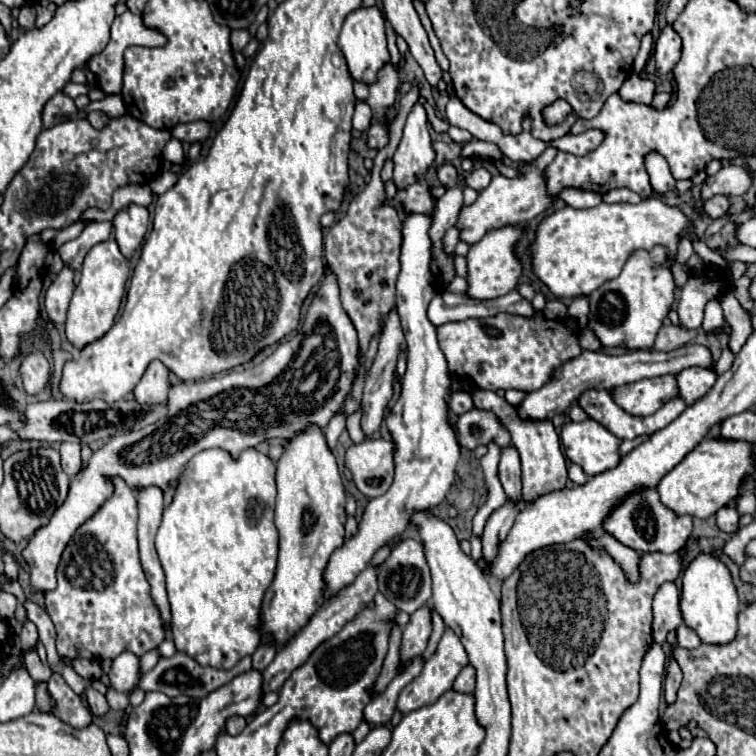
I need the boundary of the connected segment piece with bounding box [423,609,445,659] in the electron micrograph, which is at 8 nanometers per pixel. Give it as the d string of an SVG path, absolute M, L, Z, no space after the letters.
M431 609L431 621L433 621L433 633L431 633L429 645L427 645L425 653L423 653L423 657L425 657L425 659L429 659L429 657L435 653L435 649L437 649L437 643L439 643L441 635L443 635L443 629L445 629L445 623L443 623L443 619L441 619L441 617L439 617L439 613L435 613L433 609Z

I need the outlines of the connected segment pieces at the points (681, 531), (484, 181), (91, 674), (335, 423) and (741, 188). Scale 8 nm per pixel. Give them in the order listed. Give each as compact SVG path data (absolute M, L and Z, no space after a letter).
M651 487L651 489L637 489L635 493L623 497L623 501L619 501L619 505L615 505L615 509L611 509L611 513L605 517L603 529L617 541L639 553L653 553L653 551L675 553L683 549L687 537L691 535L693 523L689 515L677 515L675 511L667 509L659 501L657 487Z
M475 169L475 171L471 171L469 175L467 175L467 179L465 179L465 183L469 185L469 187L473 187L475 191L483 191L487 185L489 185L489 181L491 181L491 173L487 171L487 169Z
M71 659L71 665L75 669L77 675L81 675L83 679L101 679L103 677L103 669L99 665L99 661L91 661L91 659Z
M339 413L337 417L333 417L333 419L329 421L329 425L327 425L325 431L323 431L329 449L335 449L337 439L339 439L339 435L343 433L343 429L345 429L345 417L343 417L343 413Z
M725 165L721 167L719 173L707 177L703 185L703 199L709 199L713 195L745 195L749 187L753 185L753 177L749 167L739 167L739 165Z

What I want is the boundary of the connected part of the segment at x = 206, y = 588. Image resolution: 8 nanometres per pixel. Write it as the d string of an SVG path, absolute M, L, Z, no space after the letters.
M207 449L197 453L189 463L179 479L177 491L173 495L173 503L163 511L163 521L157 531L155 547L167 577L167 595L171 603L171 637L175 641L177 651L187 653L189 657L195 657L199 665L211 665L217 669L233 669L245 655L253 655L257 645L261 643L261 601L265 591L269 589L273 577L275 577L275 567L277 567L277 529L273 525L273 507L275 507L275 463L263 455L257 449L247 449L241 453L237 461L231 459L231 455L223 449Z

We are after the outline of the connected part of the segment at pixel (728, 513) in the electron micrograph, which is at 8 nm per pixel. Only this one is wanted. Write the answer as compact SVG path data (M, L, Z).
M723 507L717 511L717 525L721 531L733 535L739 529L739 513L735 509Z

